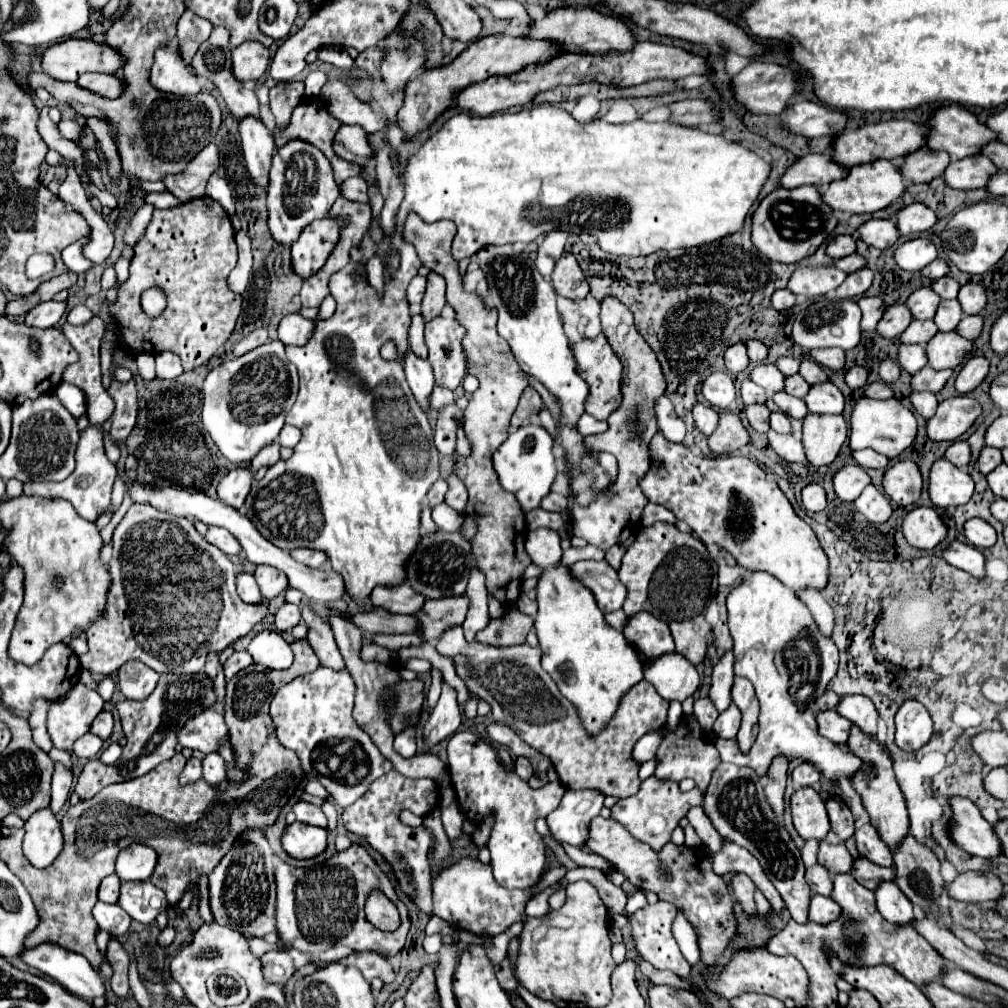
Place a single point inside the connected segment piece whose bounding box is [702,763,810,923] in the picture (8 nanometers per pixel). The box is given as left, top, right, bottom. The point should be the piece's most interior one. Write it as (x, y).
(735, 802)

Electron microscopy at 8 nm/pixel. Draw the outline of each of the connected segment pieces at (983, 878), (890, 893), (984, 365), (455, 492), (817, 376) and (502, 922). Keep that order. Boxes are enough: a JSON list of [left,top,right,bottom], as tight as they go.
[[946,873,1004,905],[876,881,914,925],[956,357,990,393],[446,475,468,515],[800,361,828,385],[432,859,538,937]]

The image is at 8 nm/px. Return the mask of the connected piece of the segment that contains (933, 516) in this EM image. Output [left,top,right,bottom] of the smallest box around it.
[902,507,948,551]

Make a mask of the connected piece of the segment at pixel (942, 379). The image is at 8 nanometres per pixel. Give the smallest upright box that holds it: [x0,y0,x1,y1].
[912,367,952,393]

